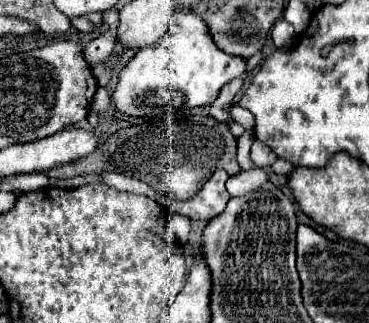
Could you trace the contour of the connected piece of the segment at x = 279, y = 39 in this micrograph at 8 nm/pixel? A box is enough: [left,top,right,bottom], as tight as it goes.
[271,19,293,48]

